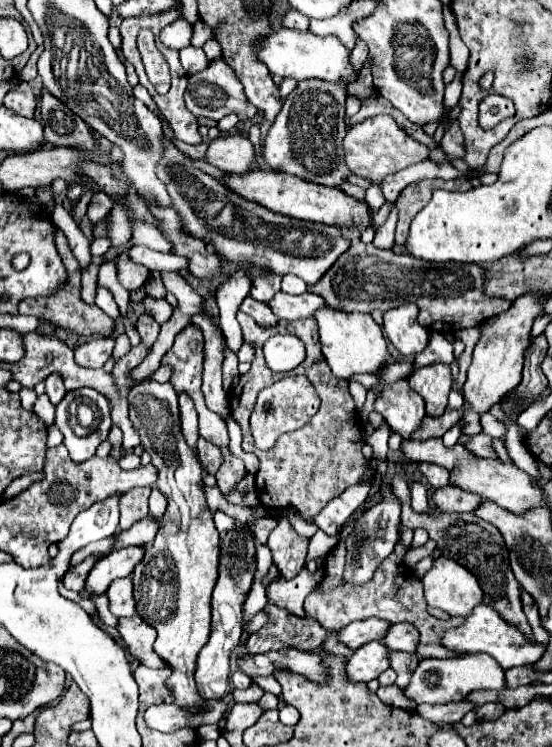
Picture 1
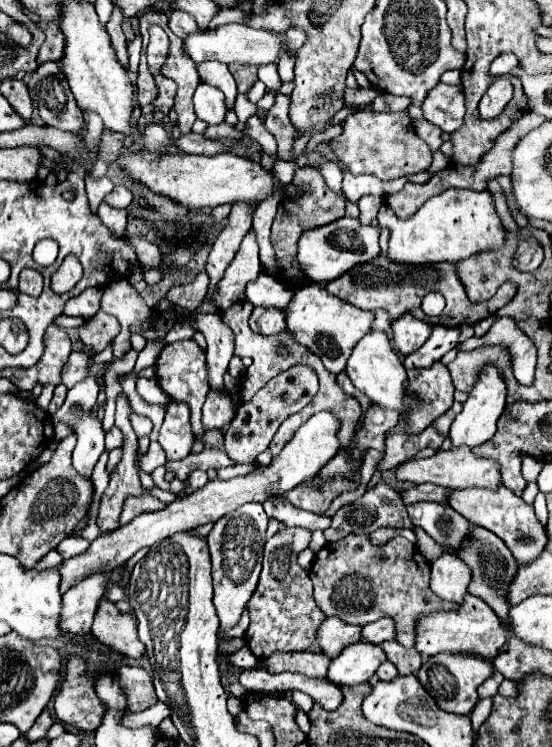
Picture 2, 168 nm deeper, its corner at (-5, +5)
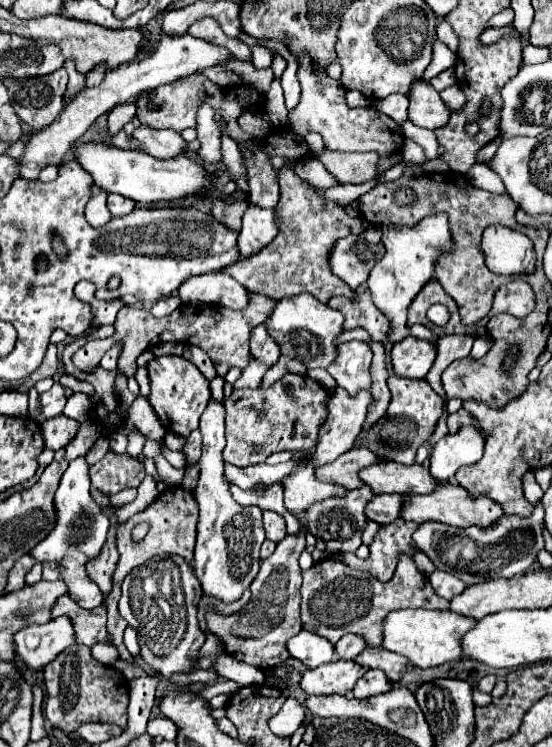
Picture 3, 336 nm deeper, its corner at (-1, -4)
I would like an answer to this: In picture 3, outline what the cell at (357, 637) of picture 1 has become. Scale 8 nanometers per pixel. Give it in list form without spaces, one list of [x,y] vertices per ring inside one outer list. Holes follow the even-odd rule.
[[[304,629],[298,635],[294,635],[292,639],[288,639],[286,649],[294,659],[302,661],[310,669],[330,663],[334,657],[332,643],[328,643],[326,639],[320,639],[320,635],[304,631]]]

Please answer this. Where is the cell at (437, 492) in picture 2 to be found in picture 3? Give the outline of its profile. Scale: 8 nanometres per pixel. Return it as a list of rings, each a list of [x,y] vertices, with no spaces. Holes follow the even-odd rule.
[[[374,495],[366,505],[366,517],[368,521],[376,523],[392,523],[400,517],[400,503],[404,501],[404,495]]]

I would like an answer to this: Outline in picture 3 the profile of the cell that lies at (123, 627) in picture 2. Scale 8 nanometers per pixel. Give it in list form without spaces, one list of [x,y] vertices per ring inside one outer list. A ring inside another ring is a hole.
[[[62,595],[52,607],[52,619],[66,615],[72,621],[76,643],[82,645],[96,645],[96,643],[110,643],[106,631],[106,607],[96,609],[82,609],[68,595]]]

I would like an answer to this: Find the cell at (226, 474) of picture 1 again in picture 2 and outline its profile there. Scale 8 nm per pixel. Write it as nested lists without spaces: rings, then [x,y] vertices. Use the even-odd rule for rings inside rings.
[[[292,366],[278,376],[274,376],[256,396],[238,406],[236,418],[230,422],[226,430],[226,454],[234,464],[254,464],[256,456],[268,448],[272,442],[278,426],[290,418],[292,414],[300,412],[318,392],[318,376],[308,366]]]

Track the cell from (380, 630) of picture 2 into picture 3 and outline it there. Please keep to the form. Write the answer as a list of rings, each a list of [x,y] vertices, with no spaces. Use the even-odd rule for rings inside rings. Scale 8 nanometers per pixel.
[[[344,635],[336,645],[334,651],[338,655],[338,659],[356,659],[356,655],[360,655],[360,651],[364,651],[366,643],[358,637],[358,635]]]

